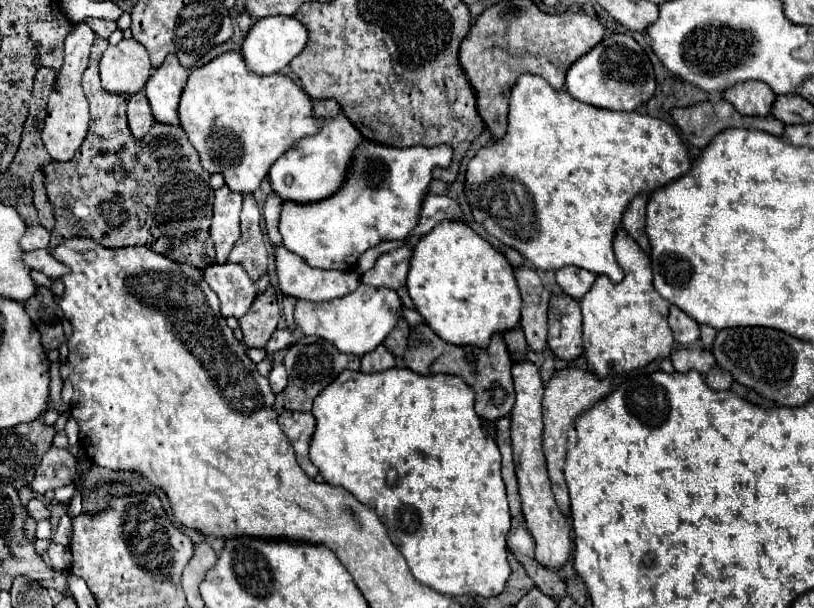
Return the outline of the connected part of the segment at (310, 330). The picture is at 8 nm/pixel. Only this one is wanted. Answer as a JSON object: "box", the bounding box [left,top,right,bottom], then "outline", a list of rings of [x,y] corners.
{"box":[295,284,403,356],"outline":[[[359,284],[355,292],[349,296],[341,296],[337,300],[325,302],[307,302],[297,300],[295,306],[295,324],[303,334],[313,334],[329,340],[339,348],[339,352],[363,356],[383,344],[389,332],[403,318],[403,304],[395,290],[391,288],[375,288],[367,284]]]}

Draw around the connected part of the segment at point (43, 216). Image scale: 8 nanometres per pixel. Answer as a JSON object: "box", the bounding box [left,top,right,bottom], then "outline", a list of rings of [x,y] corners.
{"box":[33,170,55,230],"outline":[[[37,170],[33,174],[33,204],[39,212],[39,220],[41,220],[41,226],[45,226],[47,230],[53,230],[55,226],[55,218],[53,218],[53,208],[47,200],[47,194],[45,194],[45,186],[43,186],[43,174]]]}

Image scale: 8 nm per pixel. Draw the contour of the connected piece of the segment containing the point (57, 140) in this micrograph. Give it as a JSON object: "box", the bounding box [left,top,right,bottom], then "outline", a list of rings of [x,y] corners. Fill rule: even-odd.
{"box":[43,22,95,162],"outline":[[[81,22],[73,26],[71,36],[67,36],[65,40],[65,64],[61,68],[61,74],[55,80],[57,86],[51,90],[51,96],[49,96],[49,106],[47,106],[49,118],[45,118],[45,126],[43,126],[43,144],[51,154],[51,158],[59,162],[71,160],[71,156],[79,150],[79,146],[87,136],[89,104],[81,88],[81,76],[87,70],[93,40],[95,40],[95,34],[91,32],[91,28],[87,28],[87,24]]]}

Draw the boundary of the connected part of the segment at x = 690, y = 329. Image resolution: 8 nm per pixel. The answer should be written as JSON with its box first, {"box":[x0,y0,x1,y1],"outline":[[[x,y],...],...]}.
{"box":[669,306,699,346],"outline":[[[677,306],[669,308],[669,326],[679,346],[689,346],[699,340],[699,324],[687,314],[683,314]]]}

